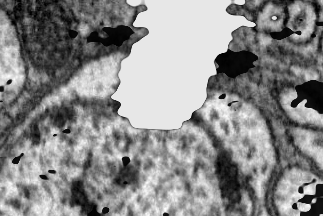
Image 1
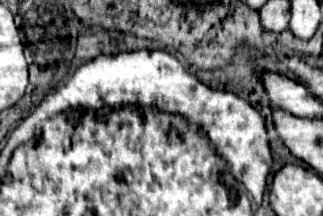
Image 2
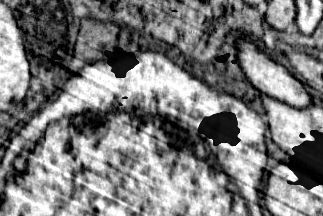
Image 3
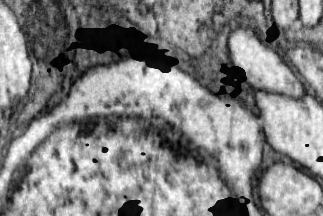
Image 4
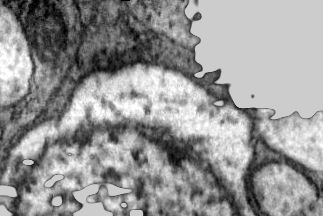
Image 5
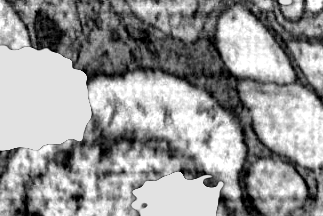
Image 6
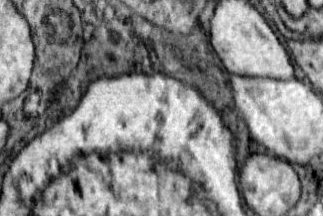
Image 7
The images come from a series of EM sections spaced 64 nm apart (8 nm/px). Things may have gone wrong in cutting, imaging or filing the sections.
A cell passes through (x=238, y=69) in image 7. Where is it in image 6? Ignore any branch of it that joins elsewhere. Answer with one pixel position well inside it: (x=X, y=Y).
(x=250, y=52)

